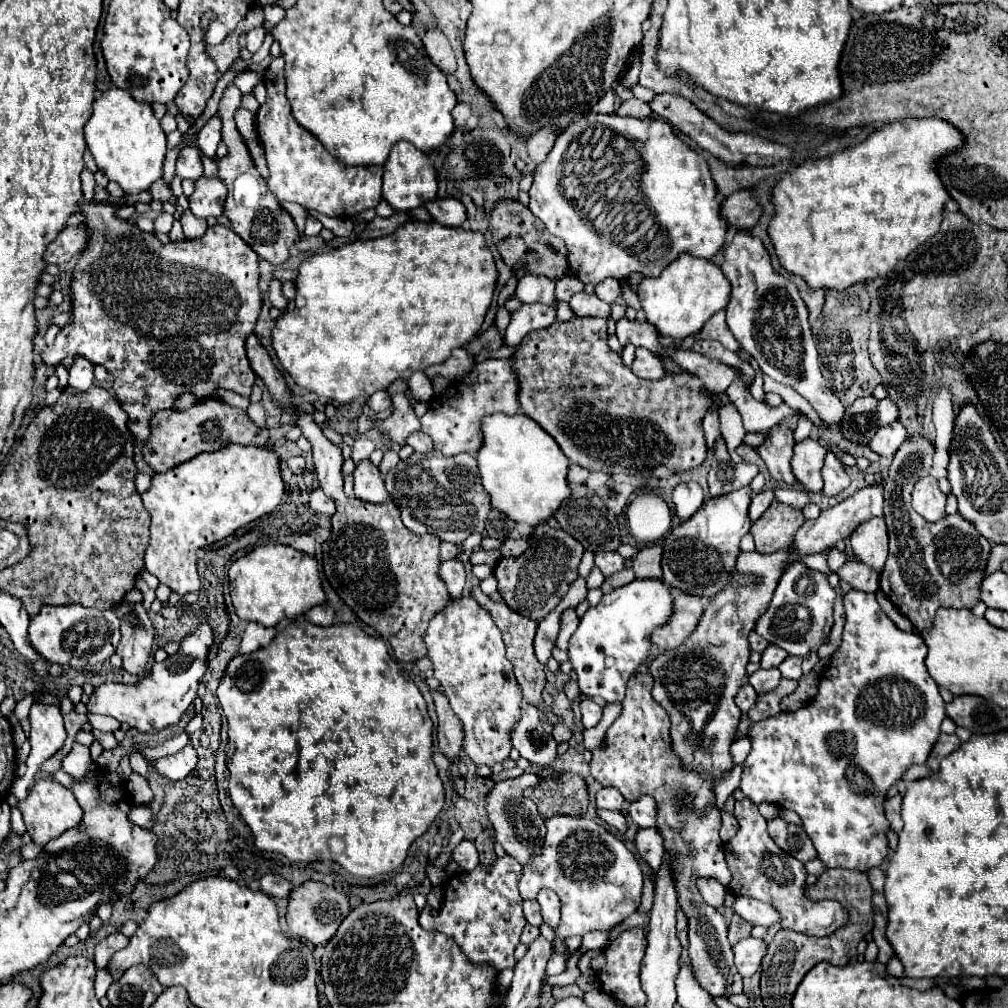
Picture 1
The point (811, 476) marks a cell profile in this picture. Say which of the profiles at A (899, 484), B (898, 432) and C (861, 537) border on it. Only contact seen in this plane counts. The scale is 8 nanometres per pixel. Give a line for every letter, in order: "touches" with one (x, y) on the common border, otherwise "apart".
A: apart
B: apart
C: apart

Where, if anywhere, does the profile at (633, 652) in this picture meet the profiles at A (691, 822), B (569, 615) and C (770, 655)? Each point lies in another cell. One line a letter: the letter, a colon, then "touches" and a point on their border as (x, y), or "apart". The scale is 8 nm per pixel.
A: touches (626, 686)
B: touches (572, 635)
C: apart

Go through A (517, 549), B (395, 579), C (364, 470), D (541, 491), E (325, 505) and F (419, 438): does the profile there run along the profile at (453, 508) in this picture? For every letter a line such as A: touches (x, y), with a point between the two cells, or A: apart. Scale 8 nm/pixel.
A: apart
B: touches (410, 529)
C: touches (386, 488)
D: touches (482, 482)
E: apart
F: touches (424, 453)

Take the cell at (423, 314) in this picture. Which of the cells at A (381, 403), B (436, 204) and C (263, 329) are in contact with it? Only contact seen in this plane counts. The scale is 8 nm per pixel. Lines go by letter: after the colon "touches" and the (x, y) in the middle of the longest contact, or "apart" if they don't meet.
A: touches (376, 392)
B: touches (445, 225)
C: touches (273, 329)

